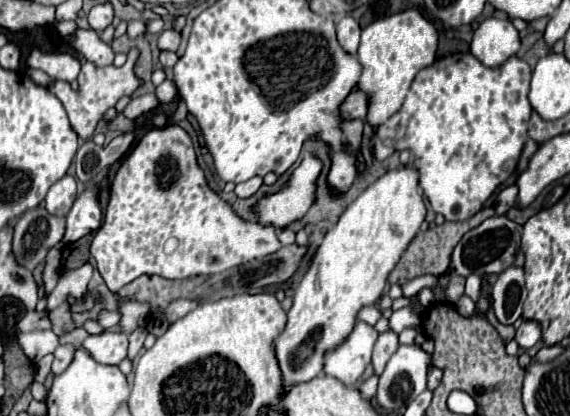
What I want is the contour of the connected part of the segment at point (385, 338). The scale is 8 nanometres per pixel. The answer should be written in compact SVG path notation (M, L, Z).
M383 332L379 334L379 340L375 344L375 350L373 350L373 370L377 376L383 374L385 370L385 364L387 360L391 358L391 354L399 348L399 342L397 342L397 334L395 332Z

